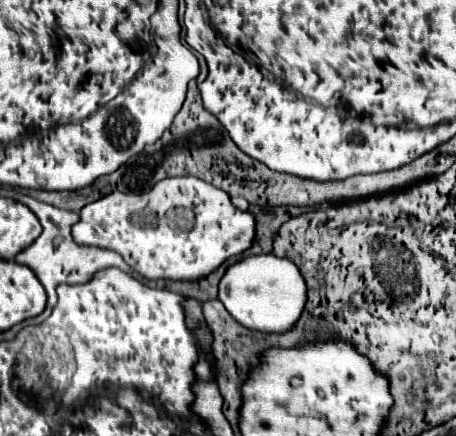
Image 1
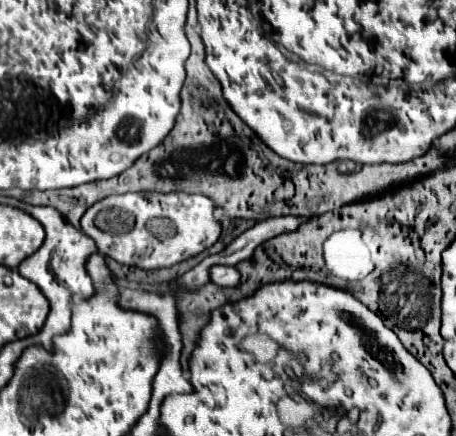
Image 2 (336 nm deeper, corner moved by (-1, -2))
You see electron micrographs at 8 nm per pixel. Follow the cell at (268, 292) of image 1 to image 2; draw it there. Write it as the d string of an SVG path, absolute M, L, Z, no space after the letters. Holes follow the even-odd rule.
M213 265L209 269L209 279L221 287L233 287L239 283L239 273L233 267L223 267L223 265Z

